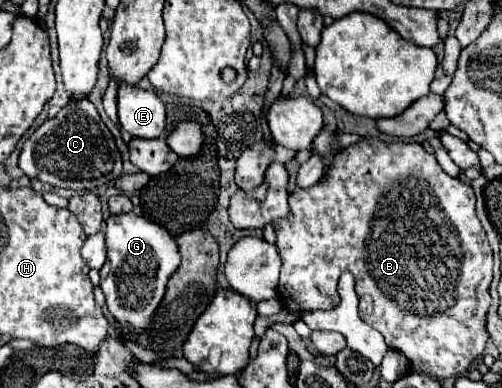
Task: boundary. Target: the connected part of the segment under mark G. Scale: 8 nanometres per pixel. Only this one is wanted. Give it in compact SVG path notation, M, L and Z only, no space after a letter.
M133 212L109 216L105 224L105 240L109 248L107 262L99 274L107 308L121 326L131 328L135 334L151 334L155 326L155 312L165 296L167 282L181 262L177 242L163 226Z

